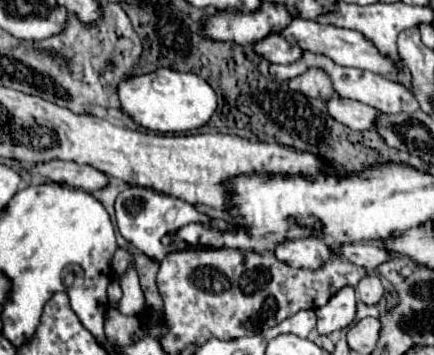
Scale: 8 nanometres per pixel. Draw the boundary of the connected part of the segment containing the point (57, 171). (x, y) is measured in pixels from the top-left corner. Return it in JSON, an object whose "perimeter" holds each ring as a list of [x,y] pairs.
{"perimeter":[[[51,160],[51,162],[29,166],[29,172],[33,172],[33,174],[41,172],[47,180],[65,182],[73,188],[81,188],[81,190],[87,190],[87,192],[95,192],[95,190],[109,186],[107,174],[103,174],[101,170],[95,170],[93,166],[81,166],[81,164],[75,164],[75,162]]]}

